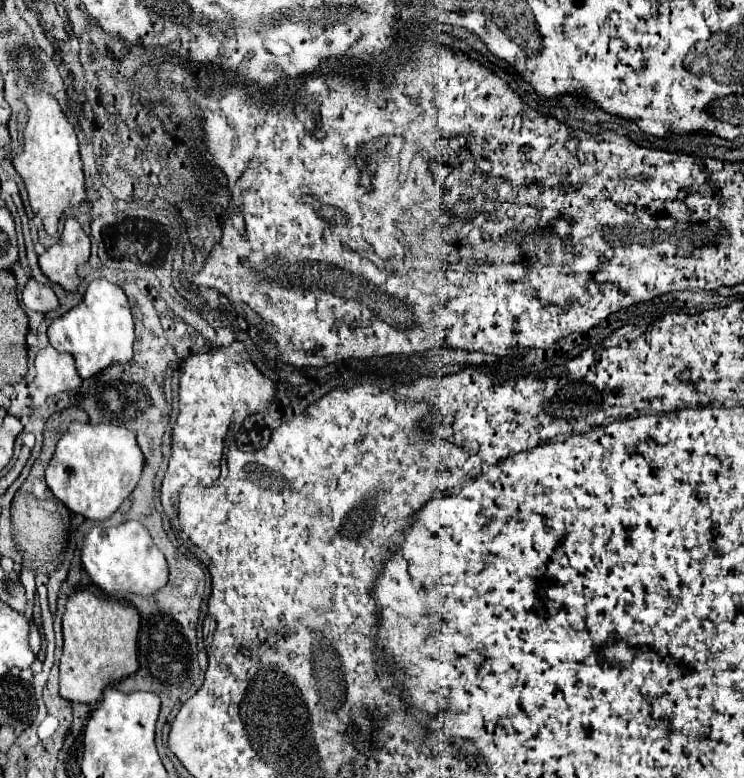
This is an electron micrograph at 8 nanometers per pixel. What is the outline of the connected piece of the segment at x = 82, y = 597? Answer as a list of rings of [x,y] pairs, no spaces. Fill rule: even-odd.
[[[76,591],[66,601],[62,617],[64,653],[60,657],[60,695],[72,703],[96,705],[102,691],[138,669],[136,639],[140,629],[136,607],[116,599],[102,599],[90,591]]]

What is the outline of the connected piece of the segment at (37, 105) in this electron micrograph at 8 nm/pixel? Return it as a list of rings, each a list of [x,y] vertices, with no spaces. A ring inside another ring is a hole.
[[[44,91],[30,93],[24,95],[24,103],[28,107],[24,151],[18,157],[14,157],[12,163],[26,185],[34,215],[42,219],[42,225],[48,235],[56,235],[60,215],[86,199],[84,171],[78,155],[78,139],[74,127],[68,123],[66,115],[62,113],[58,101],[52,95]]]

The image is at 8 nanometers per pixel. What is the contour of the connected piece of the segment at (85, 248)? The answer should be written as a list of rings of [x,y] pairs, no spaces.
[[[68,217],[64,221],[64,231],[52,247],[48,247],[40,257],[42,273],[52,281],[62,285],[66,291],[76,291],[80,279],[76,275],[78,265],[86,263],[90,257],[90,239],[84,233],[82,225]]]

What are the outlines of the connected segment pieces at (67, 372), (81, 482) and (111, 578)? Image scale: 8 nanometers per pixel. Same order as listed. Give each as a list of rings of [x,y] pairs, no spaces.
[[[52,345],[38,351],[38,355],[34,359],[34,367],[36,367],[34,385],[44,395],[72,391],[72,389],[80,387],[80,383],[82,383],[78,371],[76,371],[76,365],[74,365],[74,357],[70,353],[56,351]]]
[[[70,423],[46,467],[46,483],[54,497],[72,513],[80,513],[92,521],[104,521],[134,491],[142,467],[144,455],[132,431],[102,423]]]
[[[126,521],[116,527],[96,525],[84,535],[80,551],[82,567],[90,579],[106,593],[152,595],[168,581],[168,565],[162,551],[154,545],[148,529],[140,521]]]

